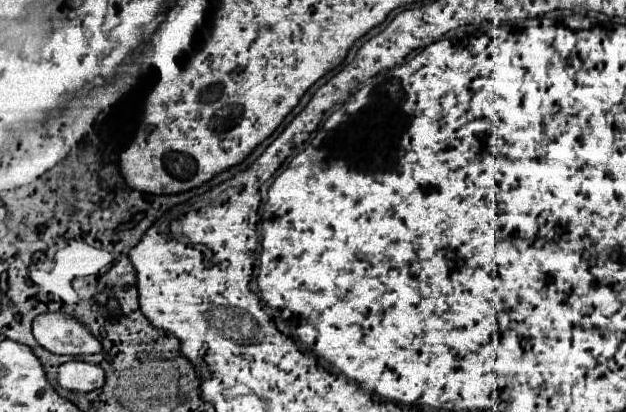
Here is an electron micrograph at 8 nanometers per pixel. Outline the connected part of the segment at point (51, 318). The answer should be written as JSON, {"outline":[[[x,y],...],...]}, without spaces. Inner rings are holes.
{"outline":[[[41,314],[33,322],[33,336],[53,354],[99,354],[101,342],[79,322],[63,314]]]}

